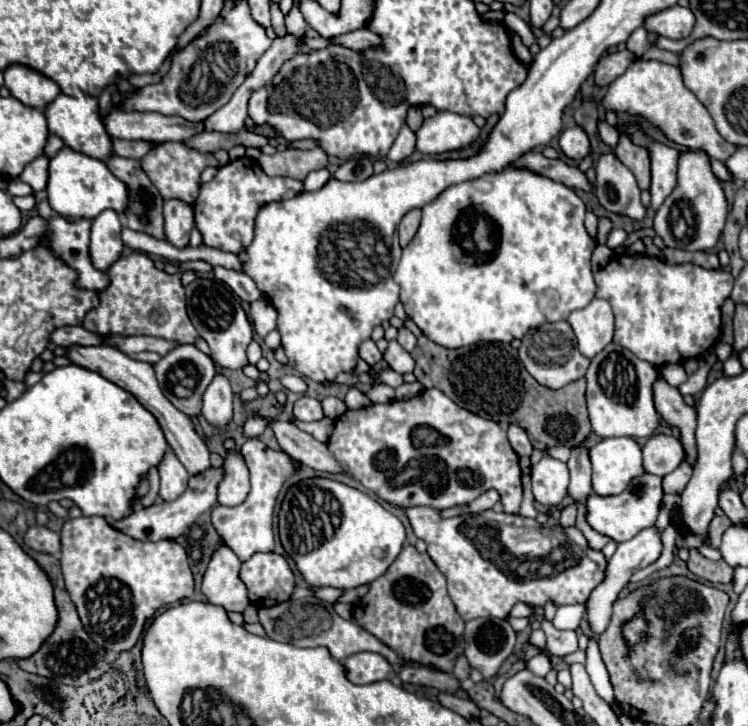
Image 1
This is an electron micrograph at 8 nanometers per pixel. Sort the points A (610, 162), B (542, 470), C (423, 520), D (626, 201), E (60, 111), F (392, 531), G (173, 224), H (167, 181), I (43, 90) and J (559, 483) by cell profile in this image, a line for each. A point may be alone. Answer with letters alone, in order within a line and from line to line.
A D
B J
C
E
F
G
H
I

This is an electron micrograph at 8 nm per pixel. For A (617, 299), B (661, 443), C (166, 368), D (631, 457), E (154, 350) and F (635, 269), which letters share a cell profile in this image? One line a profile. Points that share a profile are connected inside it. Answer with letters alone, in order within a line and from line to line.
A F
B
C
D
E

